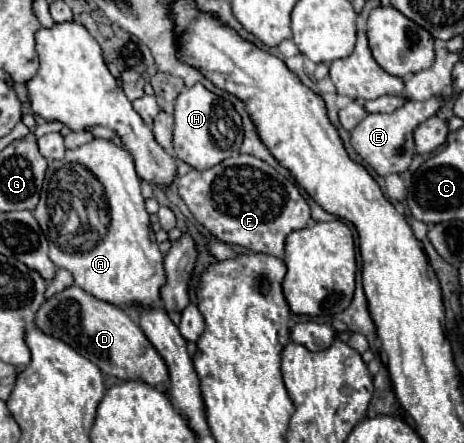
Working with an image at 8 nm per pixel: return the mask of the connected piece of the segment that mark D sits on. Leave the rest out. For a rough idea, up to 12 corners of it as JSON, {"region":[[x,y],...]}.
{"region":[[77,285],[37,311],[41,331],[117,379],[169,381],[133,315]]}

